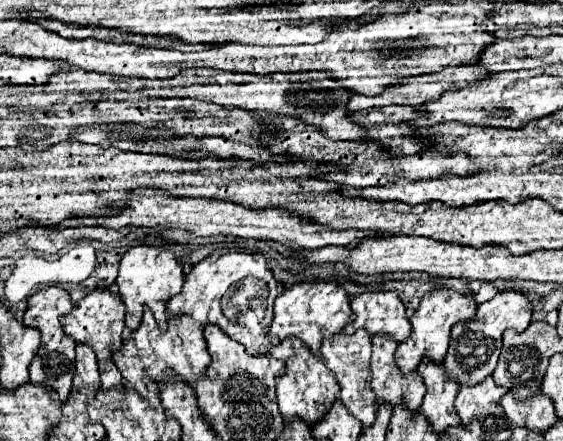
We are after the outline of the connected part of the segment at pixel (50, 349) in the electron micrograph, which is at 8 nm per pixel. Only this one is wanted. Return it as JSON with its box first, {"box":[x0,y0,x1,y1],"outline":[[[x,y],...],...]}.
{"box":[23,286,75,400],"outline":[[[47,286],[47,288],[43,288],[37,294],[27,298],[27,310],[23,314],[23,322],[27,326],[33,326],[33,328],[41,330],[41,348],[39,348],[39,352],[35,354],[35,358],[29,366],[31,382],[55,388],[61,400],[67,400],[67,396],[71,392],[71,386],[73,386],[75,342],[69,336],[65,336],[65,332],[61,330],[59,316],[69,314],[71,310],[73,310],[73,302],[71,302],[69,292],[61,286]]]}

